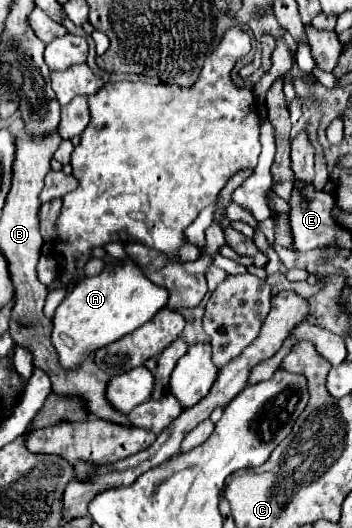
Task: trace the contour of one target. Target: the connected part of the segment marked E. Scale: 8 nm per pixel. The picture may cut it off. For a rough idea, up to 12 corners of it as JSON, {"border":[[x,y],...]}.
{"border":[[294,180],[292,250],[308,252],[336,240],[334,196]]}

